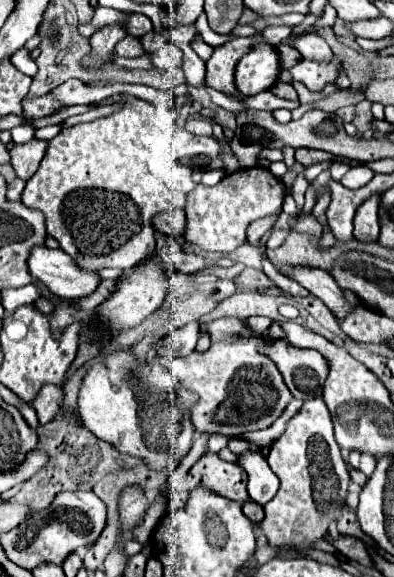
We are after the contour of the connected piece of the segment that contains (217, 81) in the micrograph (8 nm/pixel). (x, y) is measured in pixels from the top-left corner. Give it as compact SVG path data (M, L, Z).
M230 39L228 43L214 49L210 61L206 61L206 83L218 91L240 95L234 87L234 67L238 59L252 47L252 39Z

